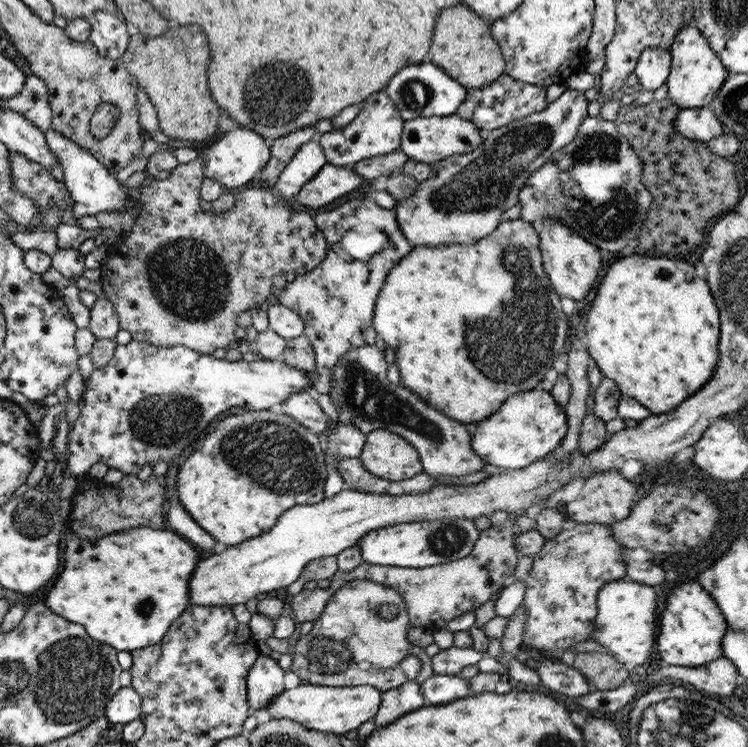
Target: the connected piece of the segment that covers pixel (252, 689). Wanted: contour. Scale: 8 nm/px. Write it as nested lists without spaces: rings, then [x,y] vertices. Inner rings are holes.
[[[259,655],[246,677],[246,702],[250,714],[265,709],[284,689],[284,672],[278,662]]]

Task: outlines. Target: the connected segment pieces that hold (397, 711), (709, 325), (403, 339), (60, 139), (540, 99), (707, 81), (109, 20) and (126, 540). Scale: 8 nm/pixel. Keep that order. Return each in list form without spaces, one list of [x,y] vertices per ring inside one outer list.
[[[414,681],[405,682],[402,686],[382,692],[381,705],[374,714],[374,729],[385,727],[387,722],[394,722],[397,717],[418,710],[424,705],[420,686]]]
[[[627,256],[623,260],[617,260],[617,264],[611,264],[603,278],[601,278],[599,287],[595,292],[589,310],[584,321],[583,344],[586,352],[594,359],[597,368],[603,377],[615,381],[615,386],[619,389],[621,396],[635,398],[639,404],[649,409],[651,415],[665,414],[675,410],[685,398],[695,394],[703,384],[713,374],[715,362],[717,362],[717,340],[719,340],[719,314],[713,302],[713,296],[709,292],[709,286],[703,278],[695,276],[695,268],[685,264],[685,262],[673,262],[673,260],[661,260],[661,258],[643,258],[643,256]]]
[[[504,220],[501,222],[489,235],[476,240],[474,244],[441,244],[440,246],[417,246],[413,247],[412,250],[405,256],[405,260],[401,260],[396,266],[393,266],[389,272],[387,272],[387,276],[385,276],[385,280],[383,280],[383,286],[379,288],[379,292],[377,294],[377,298],[375,298],[373,315],[372,315],[372,328],[374,332],[383,340],[384,344],[388,344],[391,346],[391,350],[395,352],[394,354],[394,366],[397,368],[397,372],[399,374],[399,378],[401,381],[401,385],[406,387],[409,392],[413,392],[417,398],[421,398],[423,402],[427,402],[429,406],[433,406],[435,410],[439,410],[443,416],[447,416],[458,423],[469,424],[479,422],[479,420],[483,420],[483,418],[487,418],[487,416],[491,416],[499,406],[501,406],[501,402],[505,400],[505,398],[509,398],[511,394],[515,394],[515,392],[521,392],[521,390],[531,390],[531,388],[535,388],[535,384],[541,380],[541,378],[545,378],[551,383],[555,382],[557,378],[557,372],[554,368],[551,368],[551,362],[553,362],[553,358],[558,358],[563,362],[567,362],[568,354],[566,353],[566,345],[569,342],[569,334],[567,332],[569,328],[567,328],[567,322],[569,320],[565,320],[565,316],[563,316],[563,312],[561,312],[561,308],[559,308],[559,298],[557,298],[558,294],[551,288],[550,280],[545,275],[544,269],[542,267],[541,254],[540,249],[537,247],[539,245],[539,235],[532,228],[532,226],[524,222],[523,220]]]
[[[49,128],[44,139],[63,171],[62,184],[66,186],[70,198],[74,201],[73,217],[77,220],[87,215],[97,215],[103,211],[126,211],[128,209],[125,192],[121,192],[114,174],[110,173],[87,149],[67,139],[61,133]]]
[[[501,73],[490,85],[466,89],[465,98],[454,114],[471,121],[484,133],[499,128],[512,120],[519,120],[524,116],[533,115],[534,112],[543,110],[548,105],[545,100],[545,89],[546,87],[513,80],[511,76]]]
[[[687,24],[687,26],[679,28],[679,32],[675,34],[675,39],[668,50],[670,70],[667,80],[664,82],[667,87],[666,96],[680,109],[710,107],[715,92],[725,82],[729,72],[725,70],[713,49],[709,48],[697,27],[694,24]]]
[[[103,11],[91,14],[88,41],[97,52],[108,59],[119,59],[128,45],[130,36],[126,24],[118,15]]]
[[[65,522],[61,535],[65,540],[63,552],[63,570],[59,572],[55,583],[44,594],[43,603],[57,616],[63,616],[69,622],[85,626],[85,632],[91,638],[113,647],[116,651],[134,651],[157,644],[173,620],[189,607],[189,578],[199,562],[199,552],[181,540],[177,534],[151,528],[131,528],[113,532],[95,542],[77,540],[75,534]]]

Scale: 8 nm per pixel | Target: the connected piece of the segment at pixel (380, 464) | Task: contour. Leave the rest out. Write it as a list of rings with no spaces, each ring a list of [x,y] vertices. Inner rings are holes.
[[[383,429],[365,435],[357,458],[363,469],[385,480],[405,480],[422,472],[423,464],[415,448],[397,433]]]

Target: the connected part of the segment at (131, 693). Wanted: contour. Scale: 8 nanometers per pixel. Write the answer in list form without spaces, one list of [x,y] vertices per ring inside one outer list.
[[[122,687],[107,702],[103,714],[114,727],[122,726],[138,718],[141,713],[142,699],[133,688]]]

